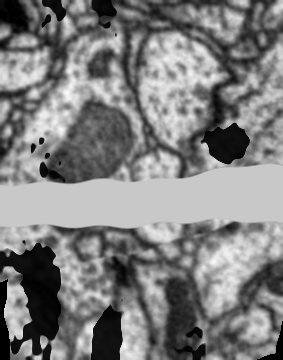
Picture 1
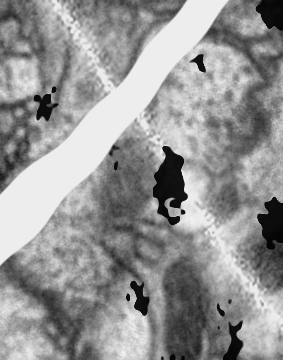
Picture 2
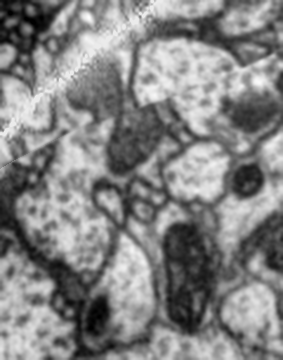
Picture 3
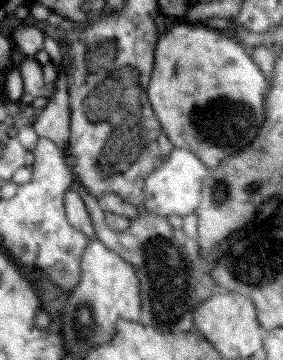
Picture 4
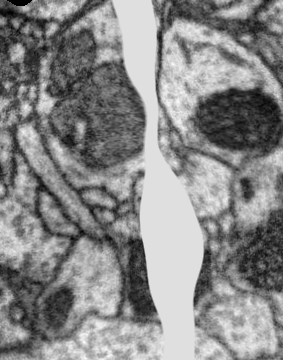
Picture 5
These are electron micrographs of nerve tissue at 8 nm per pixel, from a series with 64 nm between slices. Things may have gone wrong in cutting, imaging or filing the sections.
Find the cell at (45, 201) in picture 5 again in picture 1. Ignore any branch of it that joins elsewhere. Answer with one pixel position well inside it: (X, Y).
(90, 247)

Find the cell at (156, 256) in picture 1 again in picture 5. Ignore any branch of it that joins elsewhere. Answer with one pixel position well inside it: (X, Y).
(105, 217)

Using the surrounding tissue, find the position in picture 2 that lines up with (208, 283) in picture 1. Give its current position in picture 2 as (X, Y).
(213, 284)

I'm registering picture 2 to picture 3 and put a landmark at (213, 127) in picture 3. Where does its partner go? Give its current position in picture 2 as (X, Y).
(197, 145)

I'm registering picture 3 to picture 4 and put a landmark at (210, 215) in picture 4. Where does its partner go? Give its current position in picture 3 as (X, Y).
(239, 199)

